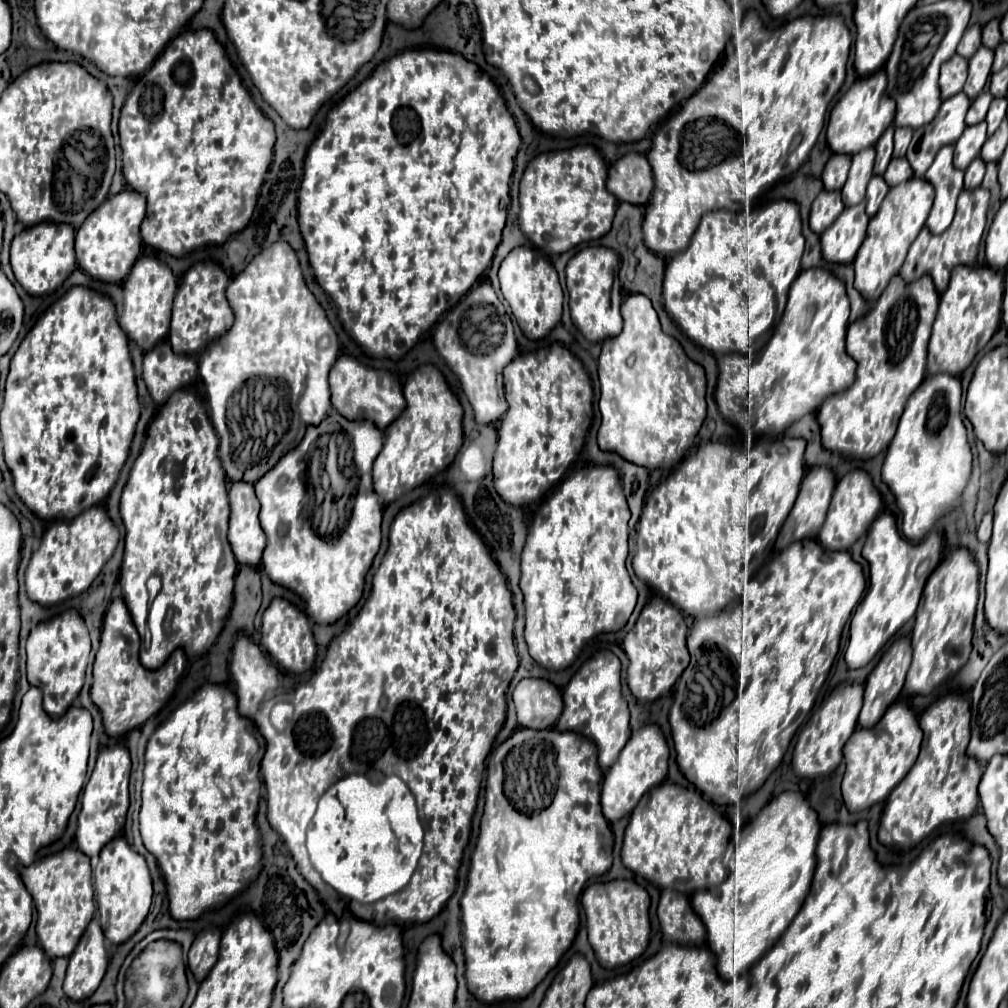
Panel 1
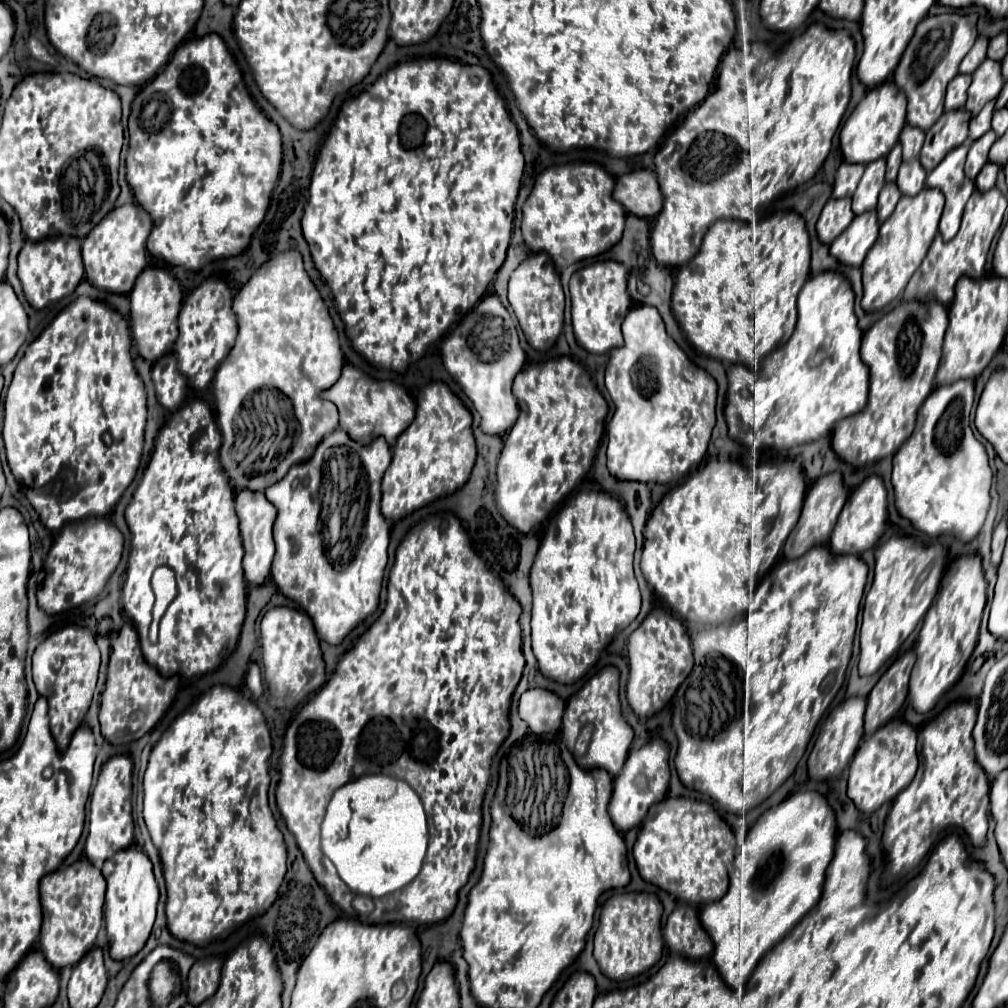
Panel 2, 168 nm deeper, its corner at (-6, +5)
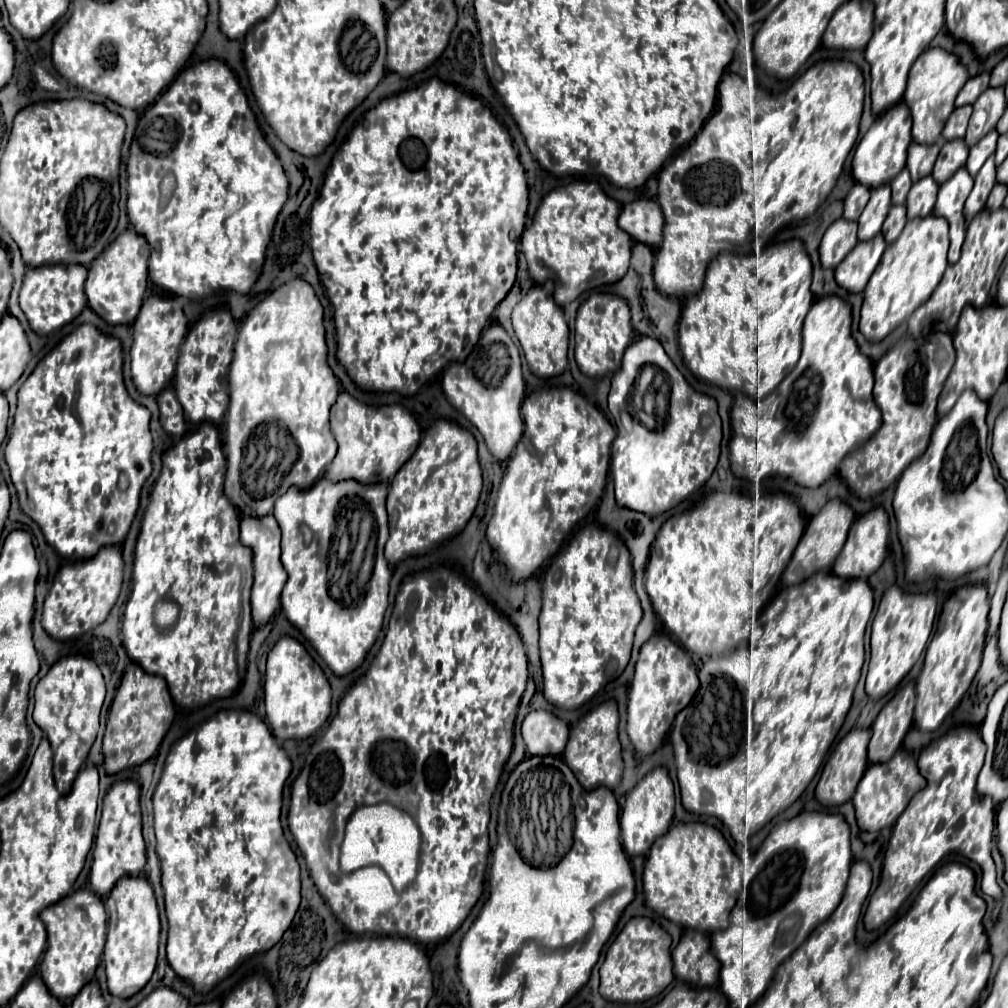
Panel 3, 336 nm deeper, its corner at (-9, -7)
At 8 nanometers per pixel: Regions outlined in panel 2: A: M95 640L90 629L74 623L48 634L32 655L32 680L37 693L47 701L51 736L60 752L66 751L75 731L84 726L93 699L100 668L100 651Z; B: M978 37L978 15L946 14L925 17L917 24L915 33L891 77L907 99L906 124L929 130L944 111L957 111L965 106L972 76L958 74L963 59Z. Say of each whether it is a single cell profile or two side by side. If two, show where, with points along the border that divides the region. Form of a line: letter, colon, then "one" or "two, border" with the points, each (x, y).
A: one
B: two, border (958, 74), (946, 87), (943, 98), (944, 110)

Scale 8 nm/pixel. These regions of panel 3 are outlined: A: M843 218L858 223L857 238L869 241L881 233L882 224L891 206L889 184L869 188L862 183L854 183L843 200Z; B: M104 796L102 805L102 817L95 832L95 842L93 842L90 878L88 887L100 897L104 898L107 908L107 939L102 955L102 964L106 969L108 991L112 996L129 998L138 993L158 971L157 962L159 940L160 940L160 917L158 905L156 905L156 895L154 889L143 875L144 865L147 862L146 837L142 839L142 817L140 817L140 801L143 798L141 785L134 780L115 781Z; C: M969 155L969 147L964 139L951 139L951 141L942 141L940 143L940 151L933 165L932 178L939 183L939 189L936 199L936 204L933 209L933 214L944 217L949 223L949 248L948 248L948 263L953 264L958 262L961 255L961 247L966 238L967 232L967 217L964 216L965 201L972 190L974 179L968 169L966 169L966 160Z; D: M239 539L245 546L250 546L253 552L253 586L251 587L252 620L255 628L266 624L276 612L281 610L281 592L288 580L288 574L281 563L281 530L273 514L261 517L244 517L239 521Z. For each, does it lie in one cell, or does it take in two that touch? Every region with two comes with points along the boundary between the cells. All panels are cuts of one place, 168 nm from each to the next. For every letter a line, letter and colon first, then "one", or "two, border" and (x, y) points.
A: two, border (871, 188), (868, 200), (863, 206), (857, 222)
B: two, border (142, 875), (123, 876), (109, 890), (104, 899)
C: two, border (965, 166), (960, 166), (939, 184)
D: one

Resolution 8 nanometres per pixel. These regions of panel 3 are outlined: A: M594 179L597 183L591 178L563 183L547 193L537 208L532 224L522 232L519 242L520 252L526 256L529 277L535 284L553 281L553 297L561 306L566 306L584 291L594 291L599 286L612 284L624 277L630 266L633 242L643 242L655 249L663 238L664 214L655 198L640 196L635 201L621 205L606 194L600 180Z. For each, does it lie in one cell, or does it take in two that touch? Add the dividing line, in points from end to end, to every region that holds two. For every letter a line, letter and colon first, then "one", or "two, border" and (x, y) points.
A: two, border (622, 205), (618, 214), (617, 224), (633, 241)

